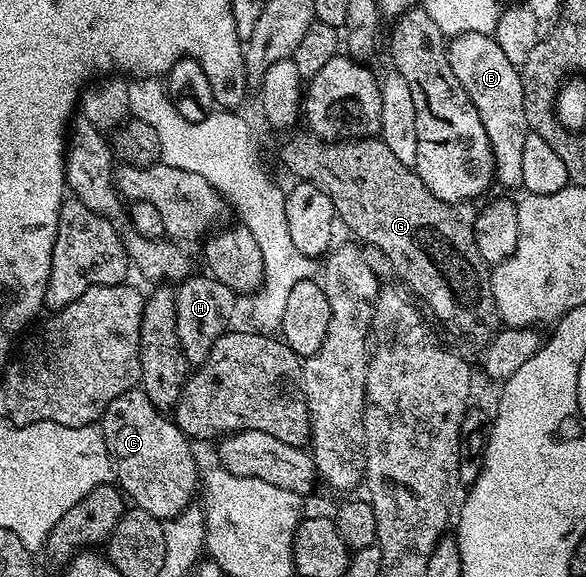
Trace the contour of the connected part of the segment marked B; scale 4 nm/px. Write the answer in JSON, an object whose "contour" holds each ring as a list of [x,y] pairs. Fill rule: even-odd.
{"contour":[[[463,33],[447,42],[450,67],[454,67],[454,75],[458,75],[458,83],[470,95],[474,107],[478,111],[478,119],[482,119],[482,127],[486,127],[486,139],[490,139],[490,147],[496,164],[495,180],[506,188],[522,186],[522,150],[530,132],[526,123],[526,107],[522,99],[522,79],[520,70],[510,59],[506,59],[506,51],[498,47],[495,36],[486,33]]]}

